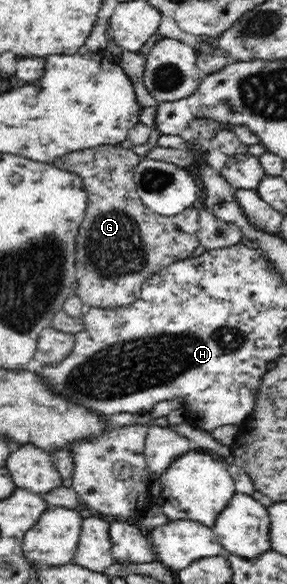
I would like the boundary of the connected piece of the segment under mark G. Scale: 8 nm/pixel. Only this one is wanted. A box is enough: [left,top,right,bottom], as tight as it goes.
[53,145,199,308]

